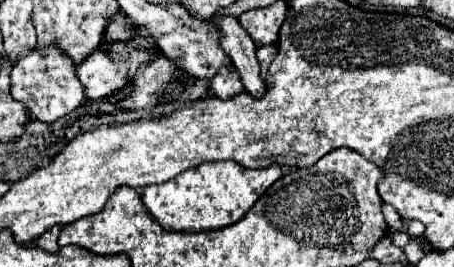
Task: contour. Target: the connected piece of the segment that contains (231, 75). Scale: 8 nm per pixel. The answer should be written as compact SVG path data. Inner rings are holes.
M223 66L211 78L211 90L219 98L231 98L231 96L243 92L243 84L241 84L241 78L239 78L235 66Z

